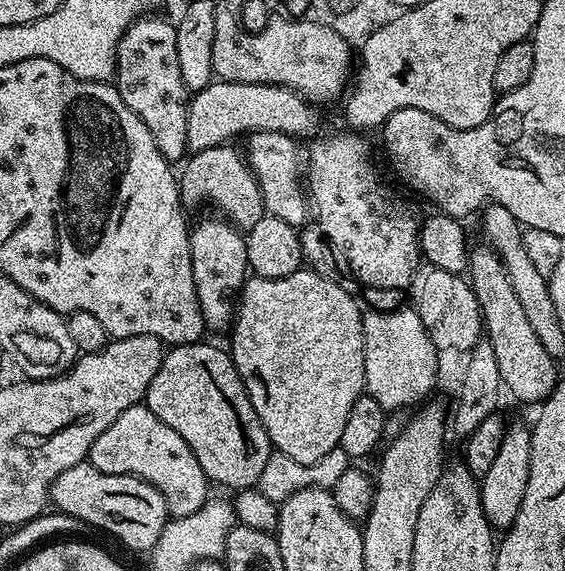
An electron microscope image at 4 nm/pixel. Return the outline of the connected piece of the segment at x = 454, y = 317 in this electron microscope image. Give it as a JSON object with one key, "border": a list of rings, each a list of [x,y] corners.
{"border":[[[427,263],[421,264],[414,272],[410,293],[415,296],[412,300],[415,311],[438,350],[450,349],[466,353],[481,338],[484,327],[481,307],[475,297],[474,288],[462,275],[449,273],[448,270]]]}

